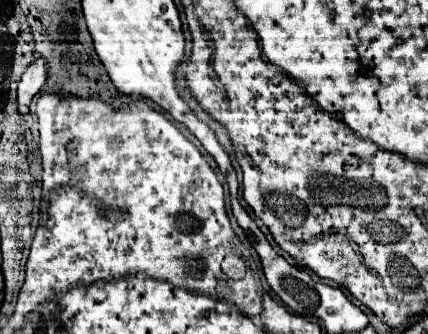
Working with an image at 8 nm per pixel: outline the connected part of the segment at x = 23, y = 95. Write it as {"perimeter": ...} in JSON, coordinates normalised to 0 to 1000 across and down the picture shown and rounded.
{"perimeter":[[[82,171],[68,201],[58,207],[58,219],[44,237],[44,266],[40,266],[40,326],[49,344],[68,338],[68,308],[72,296],[96,272],[96,260],[105,254],[114,231],[114,201],[110,183],[100,171]]]}

